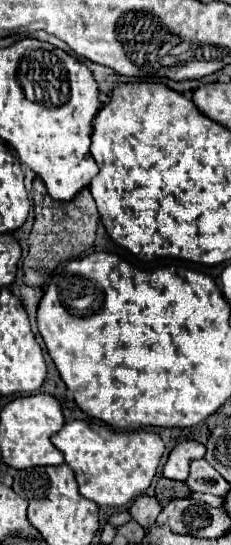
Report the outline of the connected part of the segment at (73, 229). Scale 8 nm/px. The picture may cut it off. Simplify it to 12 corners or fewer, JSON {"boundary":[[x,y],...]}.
{"boundary":[[33,182],[25,284],[41,286],[95,242],[89,188],[69,202]]}

